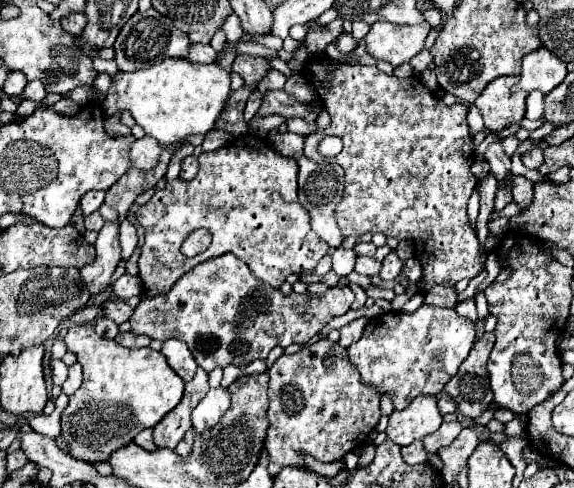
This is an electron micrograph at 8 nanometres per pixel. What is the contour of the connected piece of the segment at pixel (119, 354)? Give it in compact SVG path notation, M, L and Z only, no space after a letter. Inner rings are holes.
M93 323L73 325L65 335L65 345L67 351L73 351L77 355L77 361L83 367L83 385L71 395L69 405L61 415L63 437L69 445L69 453L75 459L89 463L105 461L115 449L129 445L137 433L147 427L155 427L181 401L183 379L177 377L173 369L169 369L169 363L165 361L165 355L161 351L153 351L151 347L127 349L117 341L99 337L93 329Z

